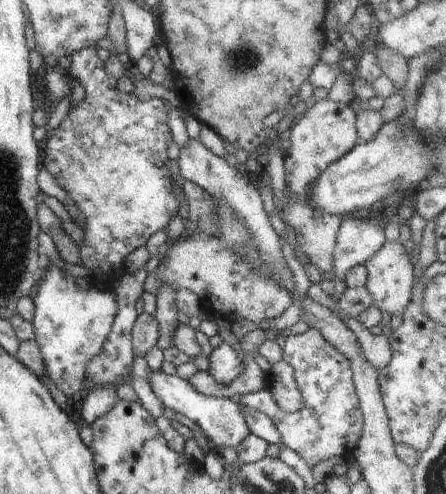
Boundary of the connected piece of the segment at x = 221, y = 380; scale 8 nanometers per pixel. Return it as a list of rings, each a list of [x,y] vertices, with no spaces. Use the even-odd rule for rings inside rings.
[[[225,340],[209,355],[209,369],[206,371],[213,376],[219,385],[231,385],[234,379],[244,373],[245,362],[241,355]]]

